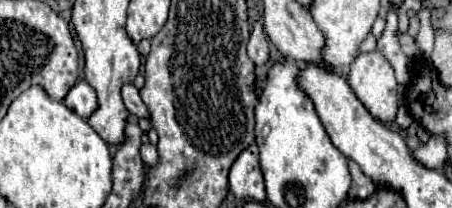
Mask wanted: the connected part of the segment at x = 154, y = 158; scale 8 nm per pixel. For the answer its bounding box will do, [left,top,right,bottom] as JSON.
[142,143,158,167]

